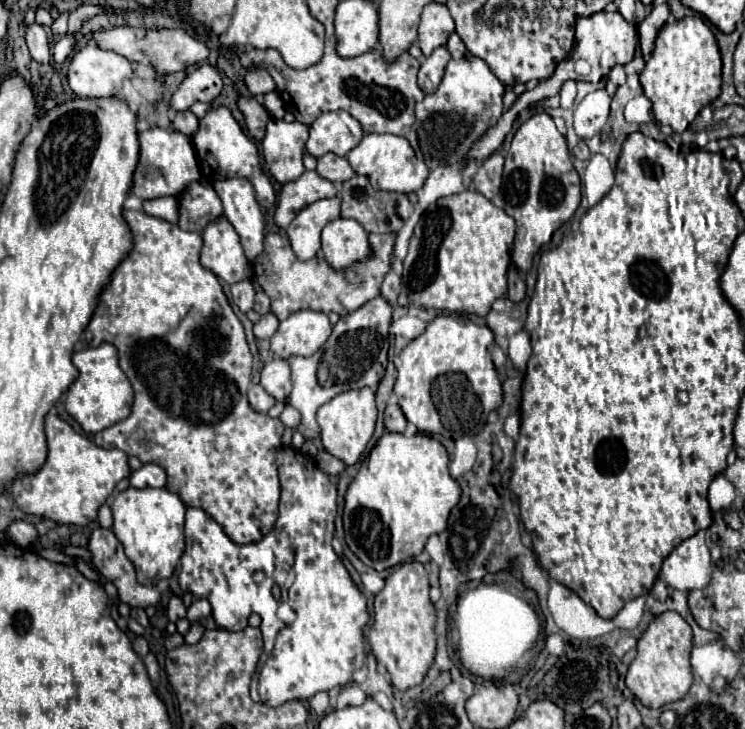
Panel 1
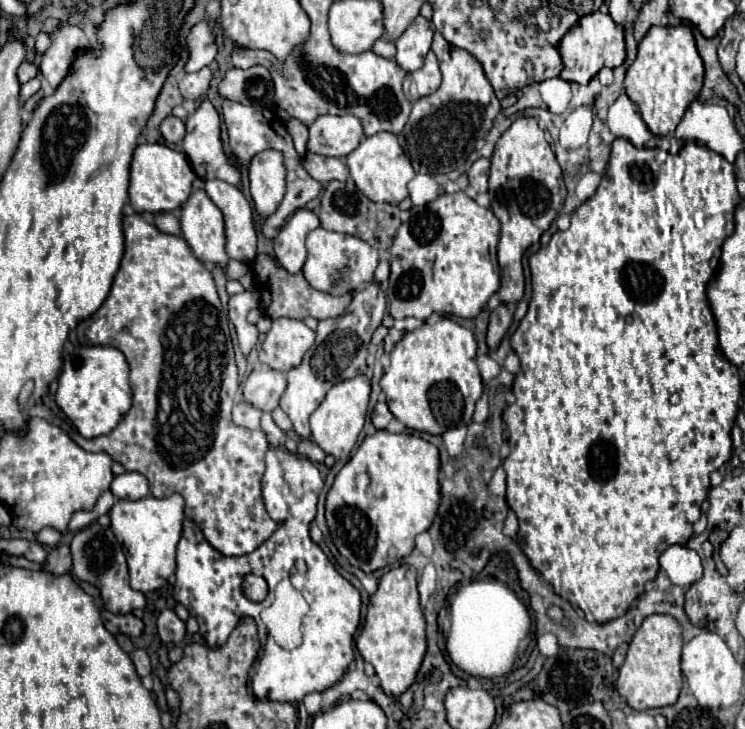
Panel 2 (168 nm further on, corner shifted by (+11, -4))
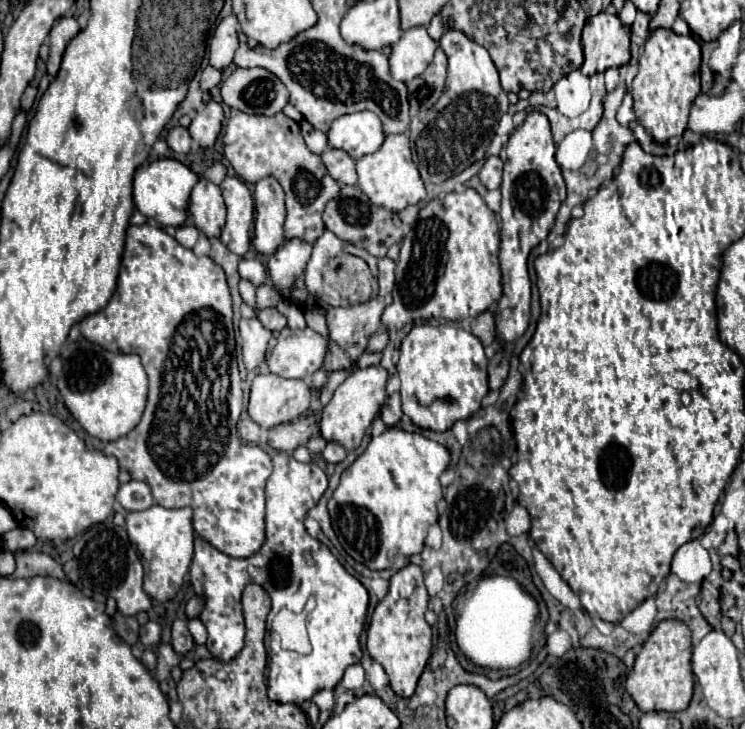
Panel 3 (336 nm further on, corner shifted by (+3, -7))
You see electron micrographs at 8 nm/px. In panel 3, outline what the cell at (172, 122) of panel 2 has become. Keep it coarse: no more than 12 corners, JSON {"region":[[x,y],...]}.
{"region":[[176,126],[168,132],[166,142],[174,152],[190,150],[190,132]]}

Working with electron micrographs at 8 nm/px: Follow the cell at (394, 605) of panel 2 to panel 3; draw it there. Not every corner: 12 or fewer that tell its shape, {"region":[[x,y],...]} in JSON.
{"region":[[424,572],[390,578],[368,654],[410,698],[432,652]]}

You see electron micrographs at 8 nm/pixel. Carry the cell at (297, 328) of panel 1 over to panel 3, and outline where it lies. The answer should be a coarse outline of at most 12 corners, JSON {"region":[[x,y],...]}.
{"region":[[286,326],[266,364],[304,380],[324,364],[326,340]]}

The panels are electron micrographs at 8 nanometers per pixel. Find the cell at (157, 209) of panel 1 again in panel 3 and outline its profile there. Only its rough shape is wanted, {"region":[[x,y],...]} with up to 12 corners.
{"region":[[192,224],[176,230],[176,240],[184,248],[196,244],[200,232]]}

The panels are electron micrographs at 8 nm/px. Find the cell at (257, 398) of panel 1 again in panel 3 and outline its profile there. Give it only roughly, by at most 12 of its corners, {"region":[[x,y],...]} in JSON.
{"region":[[248,416],[238,422],[244,442],[258,444],[260,428]]}

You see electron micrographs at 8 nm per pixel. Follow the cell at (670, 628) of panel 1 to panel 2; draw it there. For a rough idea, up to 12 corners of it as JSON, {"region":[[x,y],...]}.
{"region":[[646,617],[616,683],[634,711],[676,703],[680,623]]}

